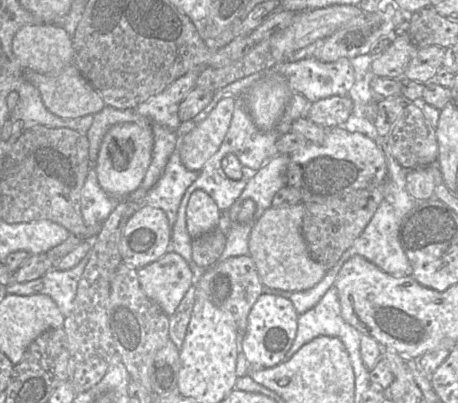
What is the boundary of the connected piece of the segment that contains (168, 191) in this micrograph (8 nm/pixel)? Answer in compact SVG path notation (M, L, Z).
M176 149L170 155L160 179L141 200L143 206L163 210L172 228L182 197L198 175L199 172L188 170L183 165L179 150Z

